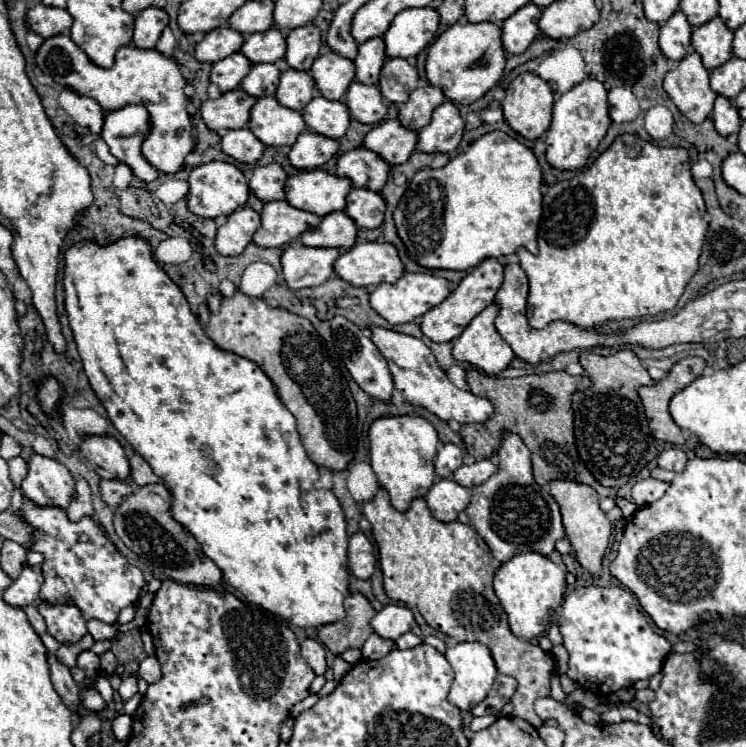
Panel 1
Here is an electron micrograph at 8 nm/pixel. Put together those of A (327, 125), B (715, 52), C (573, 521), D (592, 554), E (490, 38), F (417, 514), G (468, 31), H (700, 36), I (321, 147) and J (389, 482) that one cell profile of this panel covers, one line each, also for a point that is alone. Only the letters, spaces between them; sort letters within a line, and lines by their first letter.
A
B H
C D
E G
F
I
J

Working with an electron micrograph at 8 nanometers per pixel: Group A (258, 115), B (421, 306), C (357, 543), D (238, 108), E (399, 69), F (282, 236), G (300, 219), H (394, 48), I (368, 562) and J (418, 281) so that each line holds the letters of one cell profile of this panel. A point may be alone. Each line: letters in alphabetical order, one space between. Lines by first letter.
A
B J
C I
D
E
F G
H

